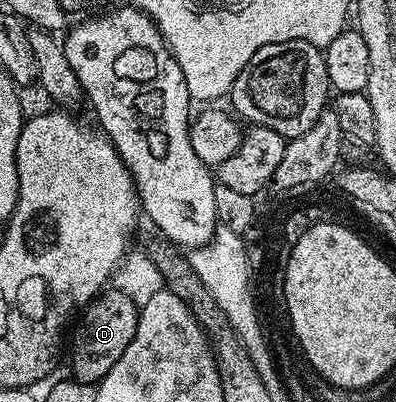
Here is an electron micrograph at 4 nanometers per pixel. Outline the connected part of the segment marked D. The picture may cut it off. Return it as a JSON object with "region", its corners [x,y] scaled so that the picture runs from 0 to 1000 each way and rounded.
{"region":[[[270,716],[230,744],[207,774],[210,794],[189,821],[189,843],[179,851],[177,928],[187,948],[247,955],[255,943],[306,896],[306,876],[326,866],[336,836],[346,826],[354,764],[326,746],[303,721]]]}

